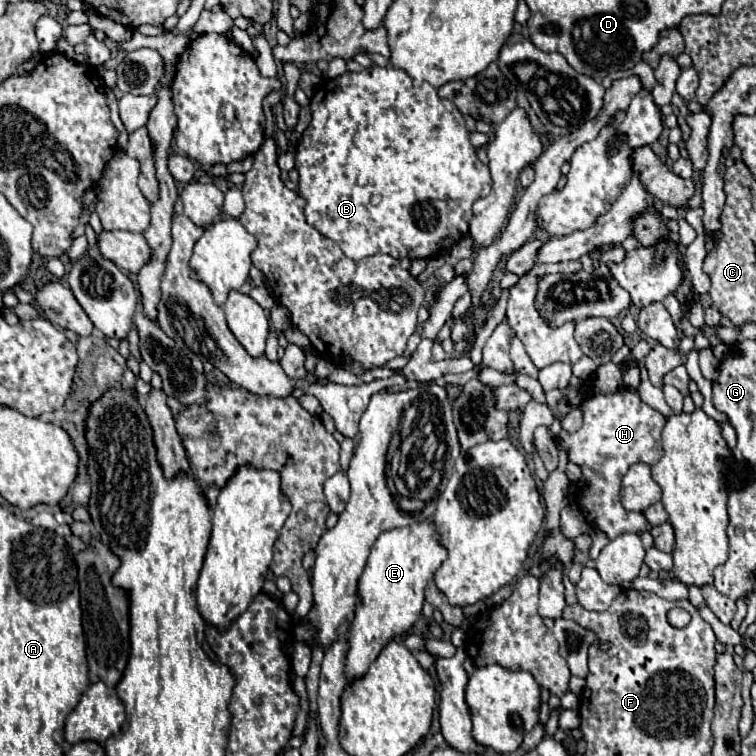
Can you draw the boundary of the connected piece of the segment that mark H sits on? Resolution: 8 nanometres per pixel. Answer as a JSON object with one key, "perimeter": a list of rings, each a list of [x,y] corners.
{"perimeter":[[[620,389],[612,395],[592,395],[590,393],[588,399],[582,403],[582,411],[584,411],[584,423],[582,423],[580,431],[576,431],[574,435],[570,435],[566,431],[560,433],[560,447],[568,451],[570,461],[580,465],[580,469],[584,473],[584,483],[580,485],[582,489],[576,495],[576,503],[580,503],[584,517],[594,527],[604,531],[610,539],[616,539],[622,533],[642,533],[646,529],[648,521],[643,513],[624,511],[624,507],[620,503],[620,481],[622,481],[624,473],[630,469],[630,465],[634,465],[634,463],[654,465],[660,461],[660,457],[664,455],[660,433],[662,433],[662,427],[666,423],[666,417],[662,417],[656,409],[642,403],[638,393],[630,391],[630,389]]]}

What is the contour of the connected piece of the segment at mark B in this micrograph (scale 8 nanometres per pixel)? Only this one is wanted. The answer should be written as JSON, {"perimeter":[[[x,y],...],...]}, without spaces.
{"perimeter":[[[372,65],[360,73],[350,73],[346,71],[344,75],[336,79],[324,79],[320,87],[316,89],[314,97],[310,99],[310,109],[312,109],[312,121],[308,129],[302,133],[302,141],[296,149],[296,169],[300,173],[300,195],[306,199],[304,205],[304,215],[306,221],[316,227],[324,237],[332,239],[346,257],[350,259],[364,259],[376,253],[386,253],[394,259],[428,259],[432,255],[444,253],[446,249],[452,247],[460,237],[468,233],[468,223],[472,219],[472,205],[476,199],[486,197],[492,187],[492,177],[488,173],[488,167],[476,157],[476,151],[468,139],[468,129],[464,125],[462,113],[456,109],[456,105],[448,99],[440,99],[436,89],[430,83],[422,83],[420,87],[414,85],[414,81],[404,73],[402,69],[396,67],[378,67]]]}

